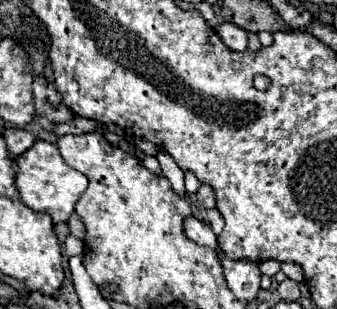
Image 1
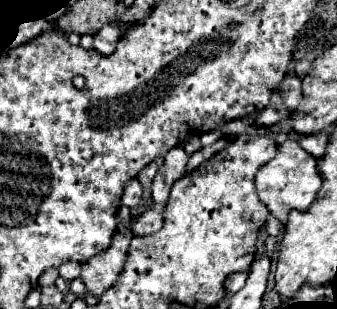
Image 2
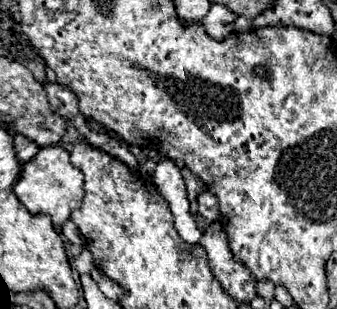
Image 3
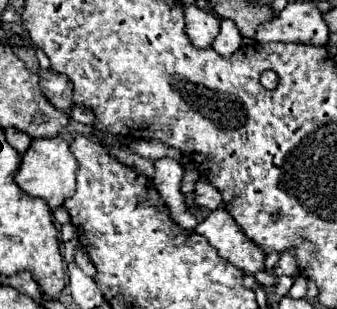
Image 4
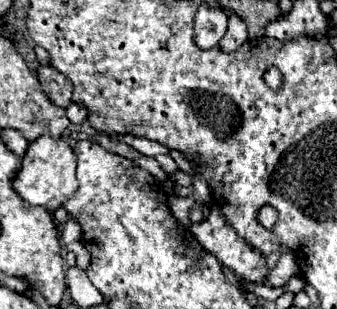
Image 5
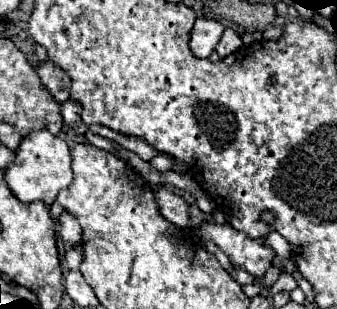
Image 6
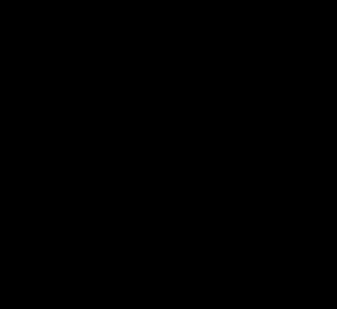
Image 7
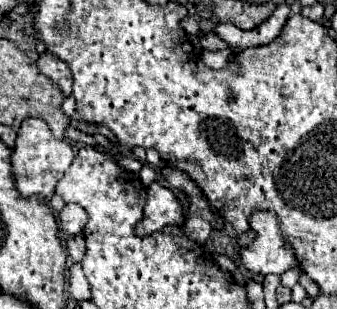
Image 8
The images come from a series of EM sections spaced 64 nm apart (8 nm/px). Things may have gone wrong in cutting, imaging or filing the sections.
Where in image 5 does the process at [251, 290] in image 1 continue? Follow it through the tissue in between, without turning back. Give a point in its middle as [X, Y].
[218, 236]

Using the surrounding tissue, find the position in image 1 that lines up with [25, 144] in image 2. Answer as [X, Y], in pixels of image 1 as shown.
[316, 139]

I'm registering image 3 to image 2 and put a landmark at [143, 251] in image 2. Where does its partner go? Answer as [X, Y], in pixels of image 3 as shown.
[196, 262]

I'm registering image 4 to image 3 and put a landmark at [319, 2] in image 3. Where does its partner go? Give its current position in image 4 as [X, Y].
[317, 17]

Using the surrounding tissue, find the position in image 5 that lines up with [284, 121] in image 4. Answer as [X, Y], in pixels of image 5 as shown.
[288, 122]

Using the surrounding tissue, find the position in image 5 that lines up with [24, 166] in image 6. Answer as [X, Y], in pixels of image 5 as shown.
[28, 170]

